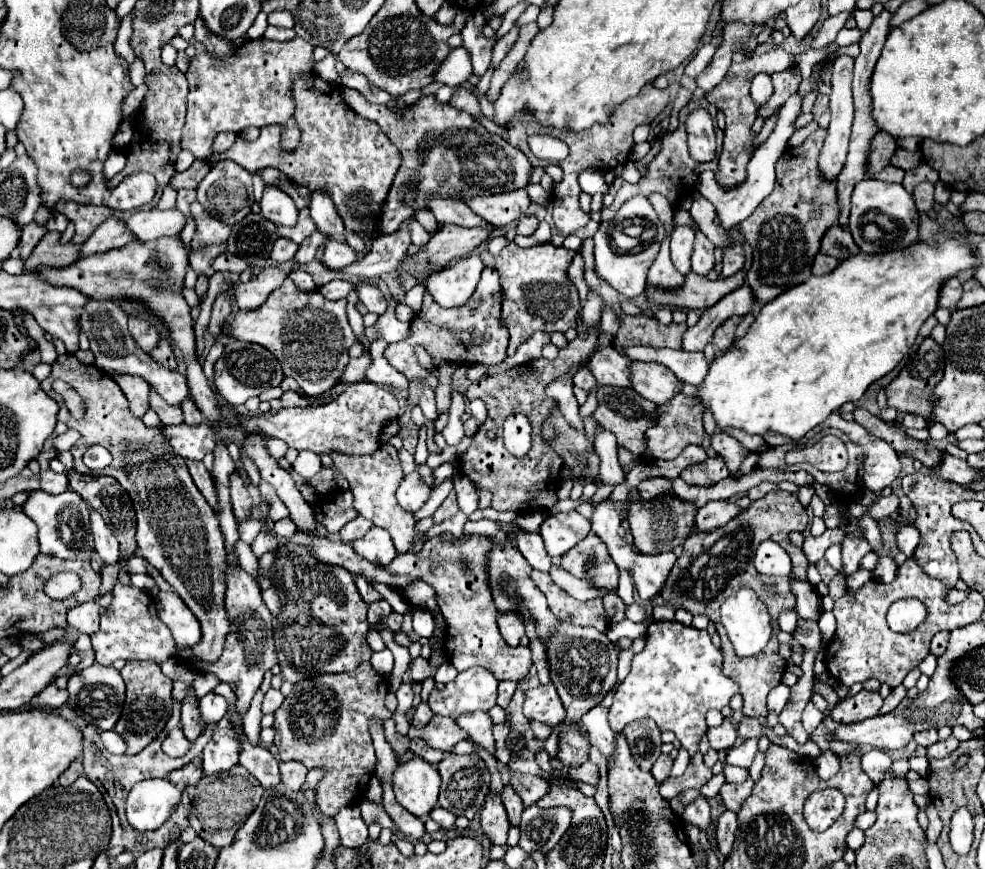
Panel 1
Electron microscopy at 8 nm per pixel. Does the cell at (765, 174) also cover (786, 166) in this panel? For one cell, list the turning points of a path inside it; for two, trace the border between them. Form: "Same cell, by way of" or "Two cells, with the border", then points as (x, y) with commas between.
Two cells, with the border (739, 225), (749, 218), (759, 207), (759, 204), (774, 190), (776, 182), (775, 164), (785, 153), (788, 146)

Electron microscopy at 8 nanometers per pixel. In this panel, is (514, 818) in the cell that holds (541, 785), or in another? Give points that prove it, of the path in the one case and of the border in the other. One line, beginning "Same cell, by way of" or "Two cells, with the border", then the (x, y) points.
Two cells, with the border (509, 785), (511, 785), (511, 788), (521, 797), (521, 800), (523, 801), (523, 804), (526, 807)

